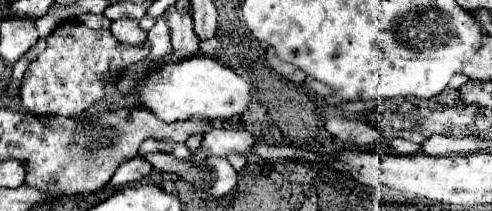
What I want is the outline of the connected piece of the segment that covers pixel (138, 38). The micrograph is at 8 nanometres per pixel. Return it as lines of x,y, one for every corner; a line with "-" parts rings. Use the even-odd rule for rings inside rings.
133,19
113,21
111,33
113,33
121,43
129,43
129,45
143,45
145,39
147,39
147,31
141,31
141,29
137,27
137,21
133,21

